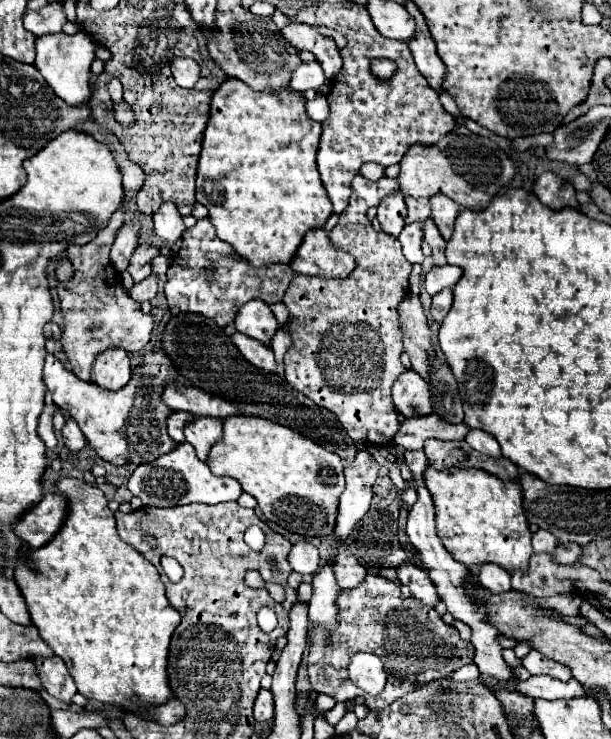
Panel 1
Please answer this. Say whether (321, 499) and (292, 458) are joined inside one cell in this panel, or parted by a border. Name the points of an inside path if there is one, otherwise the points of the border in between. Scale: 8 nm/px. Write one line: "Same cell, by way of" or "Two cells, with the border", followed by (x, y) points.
Same cell, by way of (302, 481)

